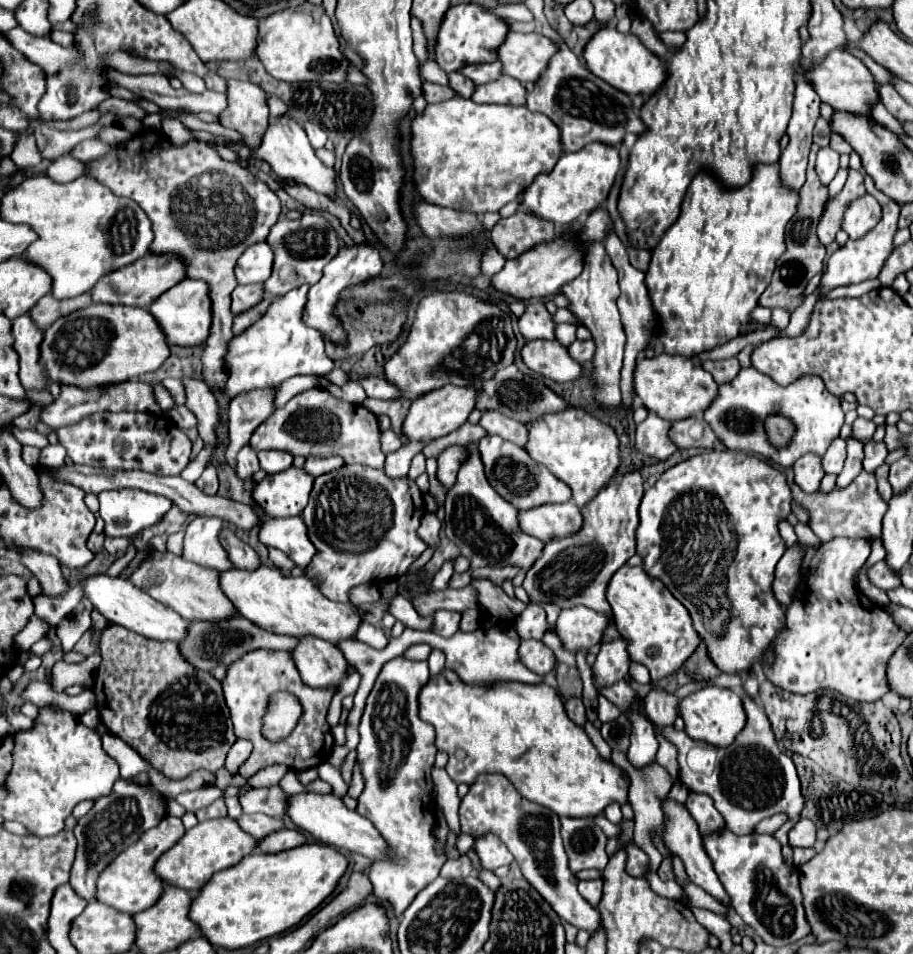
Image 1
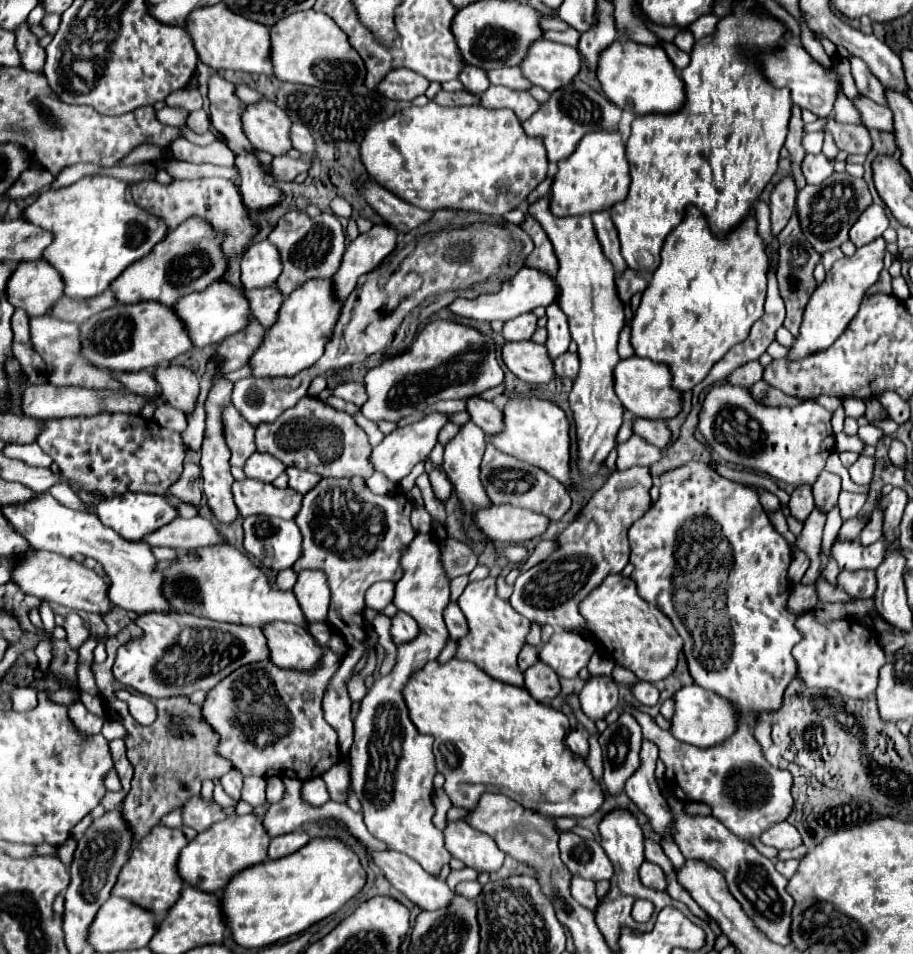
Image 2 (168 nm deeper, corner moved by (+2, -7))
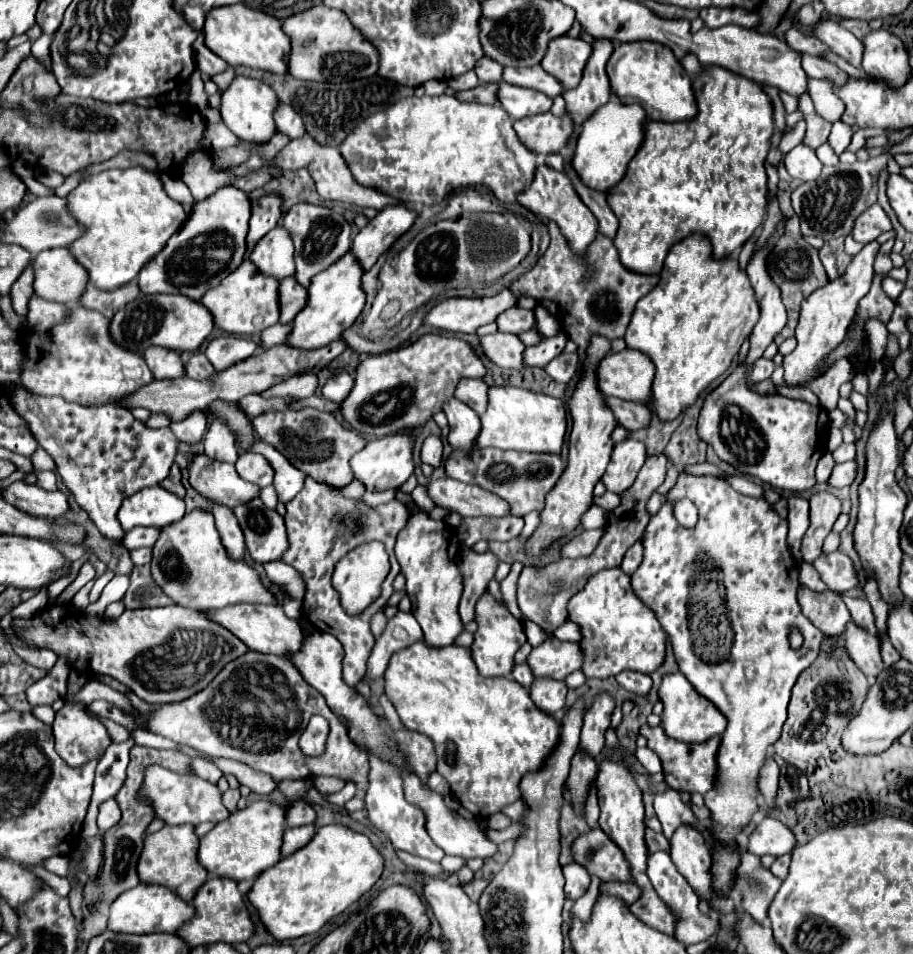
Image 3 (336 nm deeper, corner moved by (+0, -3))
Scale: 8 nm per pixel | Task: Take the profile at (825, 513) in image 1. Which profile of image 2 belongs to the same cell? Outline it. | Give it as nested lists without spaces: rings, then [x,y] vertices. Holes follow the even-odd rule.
[[[855,516],[855,518],[847,520],[847,522],[843,522],[843,526],[841,526],[839,536],[837,536],[837,540],[835,540],[835,542],[857,540],[857,538],[859,538],[859,534],[861,534],[861,530],[865,528],[865,524],[867,524],[867,522],[865,522],[861,516]]]

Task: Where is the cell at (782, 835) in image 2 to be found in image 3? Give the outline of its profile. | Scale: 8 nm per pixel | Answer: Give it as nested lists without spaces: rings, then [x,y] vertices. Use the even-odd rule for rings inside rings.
[[[763,818],[755,828],[755,832],[749,836],[747,850],[757,856],[765,854],[781,856],[791,852],[795,846],[797,846],[795,834],[783,822],[775,818]]]

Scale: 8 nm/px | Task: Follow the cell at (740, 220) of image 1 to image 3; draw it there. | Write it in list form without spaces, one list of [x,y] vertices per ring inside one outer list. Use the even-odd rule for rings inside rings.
[[[689,234],[685,240],[677,242],[667,252],[665,266],[659,274],[659,284],[637,302],[637,308],[631,316],[625,334],[627,346],[647,354],[657,368],[651,408],[657,412],[661,420],[675,420],[679,412],[695,404],[701,390],[705,390],[731,366],[741,344],[749,338],[753,326],[757,324],[759,314],[761,308],[757,304],[757,296],[747,272],[739,266],[739,260],[733,256],[715,258],[707,236]]]

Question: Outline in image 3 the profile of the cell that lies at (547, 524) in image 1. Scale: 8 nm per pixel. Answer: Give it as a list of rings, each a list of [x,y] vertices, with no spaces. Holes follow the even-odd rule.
[[[453,478],[429,482],[427,492],[437,506],[449,508],[463,518],[503,518],[511,514],[511,506],[505,500],[497,498],[497,494],[489,494],[489,490],[481,490],[479,486],[461,484]]]

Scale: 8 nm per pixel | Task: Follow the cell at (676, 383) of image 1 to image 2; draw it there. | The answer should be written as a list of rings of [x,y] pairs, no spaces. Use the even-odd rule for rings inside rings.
[[[639,356],[625,358],[615,366],[613,382],[615,382],[615,394],[621,400],[623,408],[637,418],[667,420],[681,412],[681,392],[671,388],[669,368],[665,364],[657,364]]]

